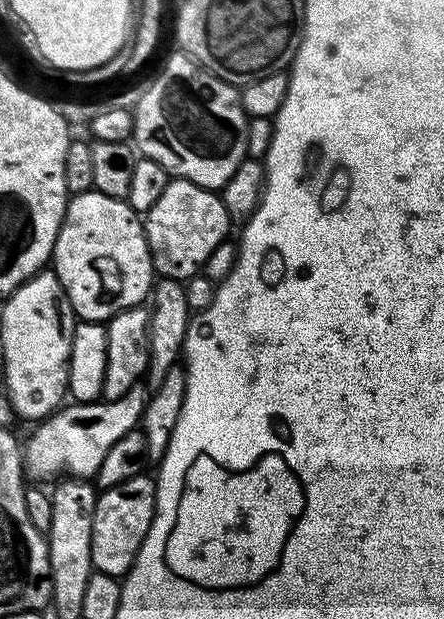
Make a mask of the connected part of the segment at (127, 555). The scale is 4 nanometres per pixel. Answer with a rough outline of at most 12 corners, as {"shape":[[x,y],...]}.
{"shape":[[152,474],[97,497],[94,571],[124,577],[157,511]]}

